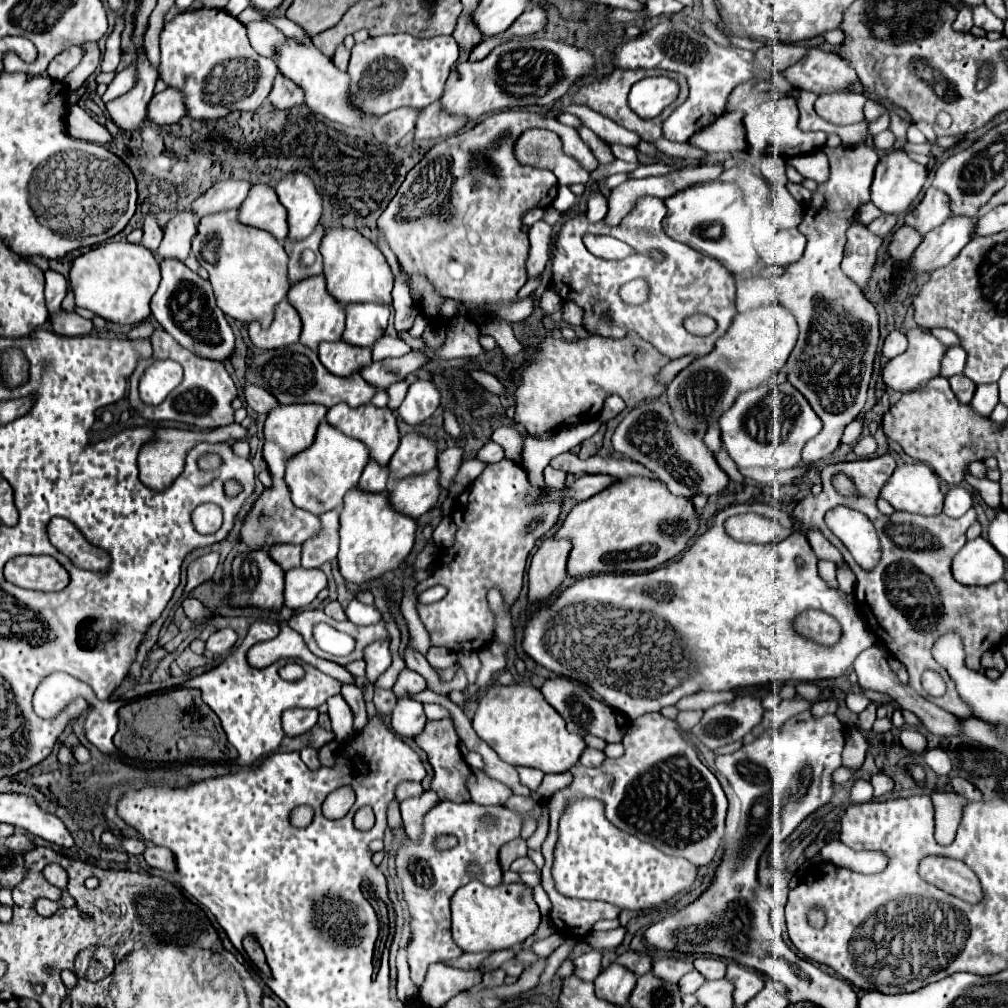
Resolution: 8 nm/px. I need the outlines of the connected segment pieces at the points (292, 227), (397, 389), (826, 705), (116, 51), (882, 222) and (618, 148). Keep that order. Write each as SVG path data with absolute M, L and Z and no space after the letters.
M289 174L275 188L279 202L287 210L289 240L299 242L313 234L321 218L321 196L313 180L305 174Z
M405 382L393 384L393 386L387 390L387 394L389 394L389 404L387 404L387 408L389 408L389 410L397 410L397 408L401 406L403 398L405 398L405 392L407 392L407 384L405 384Z
M830 698L826 700L820 700L814 703L811 707L811 714L819 718L828 714L835 714L838 709L838 699Z
M120 15L111 36L107 38L107 50L105 50L105 56L101 60L101 70L103 72L115 72L117 70L117 64L119 64L119 58L121 58L120 39L123 30L124 18L123 15Z
M883 214L883 216L879 216L877 220L873 220L867 228L873 232L873 234L877 234L877 236L881 236L881 238L885 238L891 230L893 230L893 226L897 224L897 216L889 216L889 214Z
M611 144L611 152L615 154L615 158L625 160L625 162L637 163L636 149L631 146L623 146L623 144Z

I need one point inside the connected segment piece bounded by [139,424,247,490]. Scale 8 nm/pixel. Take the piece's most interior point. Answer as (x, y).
(160, 460)

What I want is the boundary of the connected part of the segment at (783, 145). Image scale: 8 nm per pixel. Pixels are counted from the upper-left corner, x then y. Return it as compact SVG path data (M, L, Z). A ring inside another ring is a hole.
M787 98L787 104L781 104L777 100L761 104L757 110L749 112L743 118L743 124L747 130L747 142L751 148L761 150L761 152L771 148L775 156L783 156L783 158L793 158L793 156L821 150L827 142L825 132L803 132L799 128L799 108L793 98Z

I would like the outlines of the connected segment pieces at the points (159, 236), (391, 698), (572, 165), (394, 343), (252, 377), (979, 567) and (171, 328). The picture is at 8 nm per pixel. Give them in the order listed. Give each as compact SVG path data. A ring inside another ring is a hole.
M153 214L145 216L145 224L143 224L143 238L141 238L141 246L145 246L147 250L155 252L159 248L163 240L163 230L157 224L157 218Z
M375 690L373 704L375 704L379 716L389 716L393 712L393 706L397 704L397 698L391 690Z
M527 130L515 146L515 154L521 164L549 168L555 172L559 184L585 184L589 180L589 172L575 160L563 154L561 140L555 132L549 130Z
M383 336L375 346L373 346L373 362L379 362L381 358L395 358L395 356L403 356L407 354L411 348L401 340L401 338L391 338L391 336Z
M299 342L257 354L247 366L245 378L247 382L271 392L279 404L323 404L325 408L331 408L339 402L345 402L347 406L361 406L367 404L371 396L377 392L361 378L361 374L353 374L349 378L329 374L325 366L319 362L317 354Z
M985 538L967 540L967 544L955 554L953 578L969 586L989 586L1003 578L1005 560Z
M179 260L161 262L161 284L151 300L151 310L161 328L171 334L181 346L197 356L225 362L235 350L235 336L225 320L225 314L217 308L211 284L203 280L197 272L191 272Z

